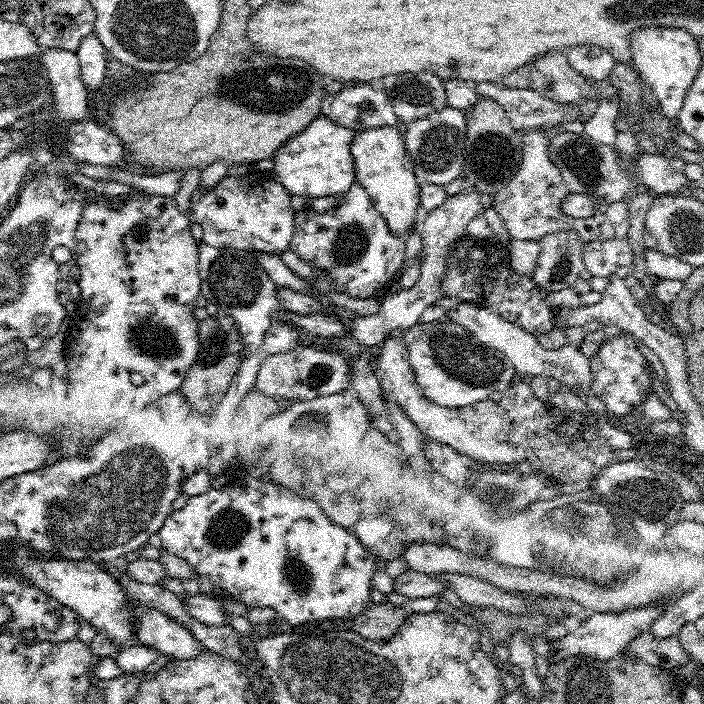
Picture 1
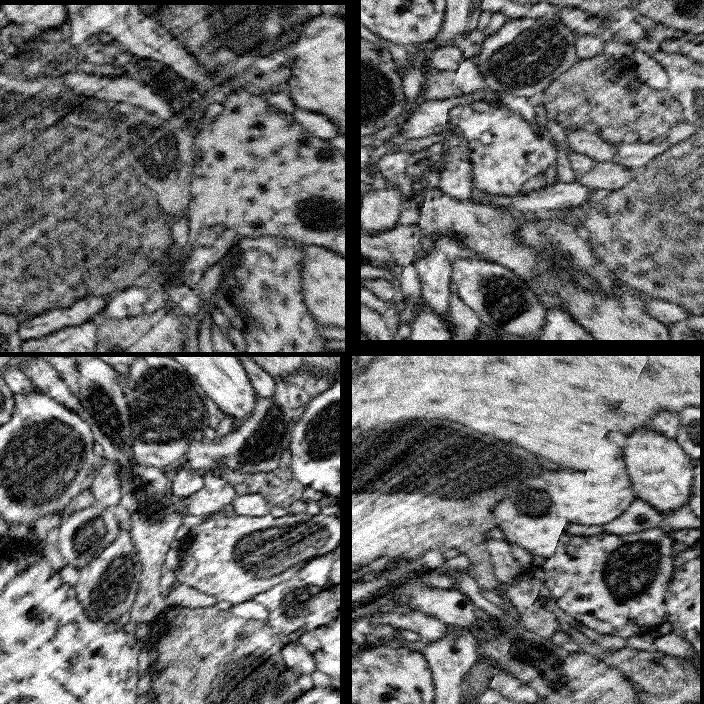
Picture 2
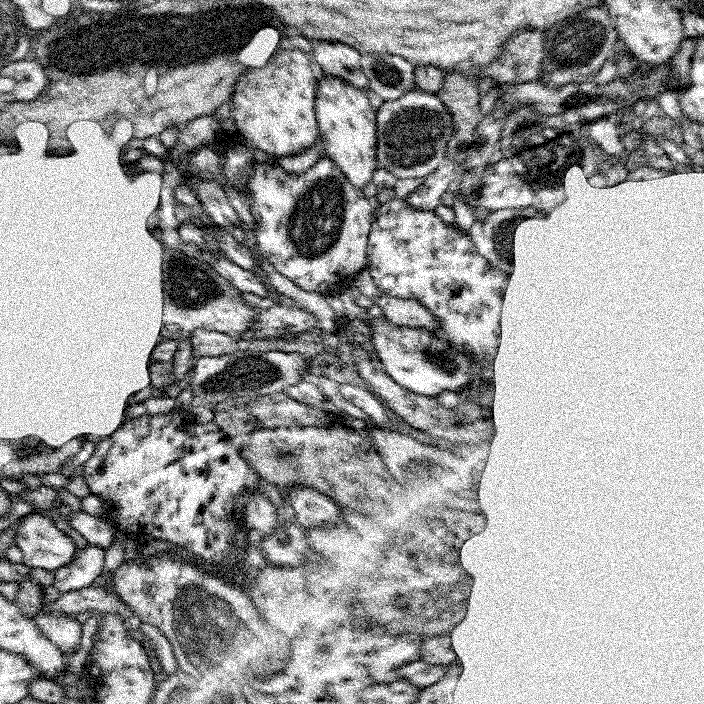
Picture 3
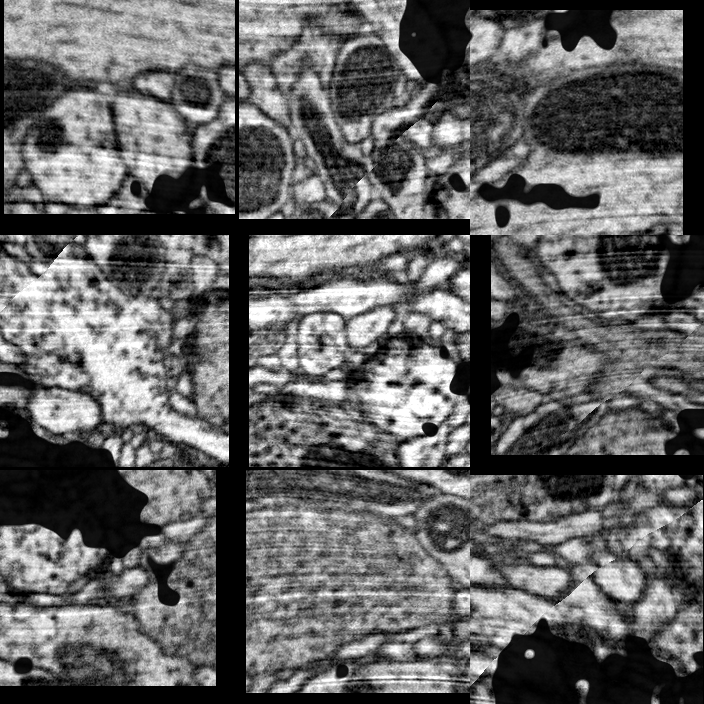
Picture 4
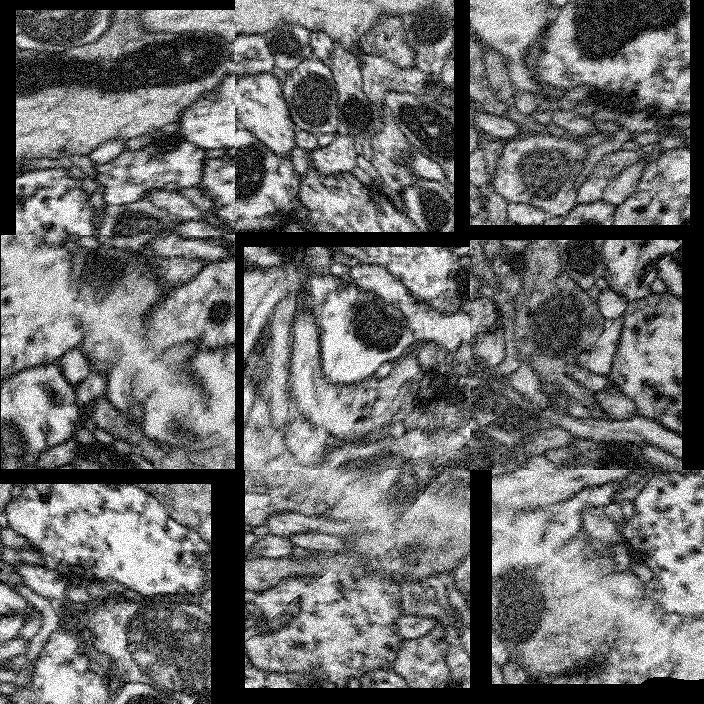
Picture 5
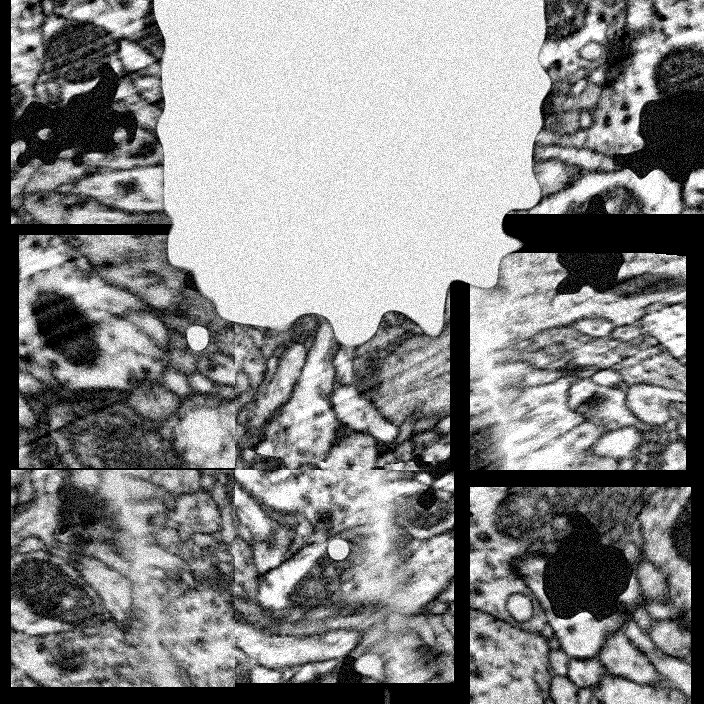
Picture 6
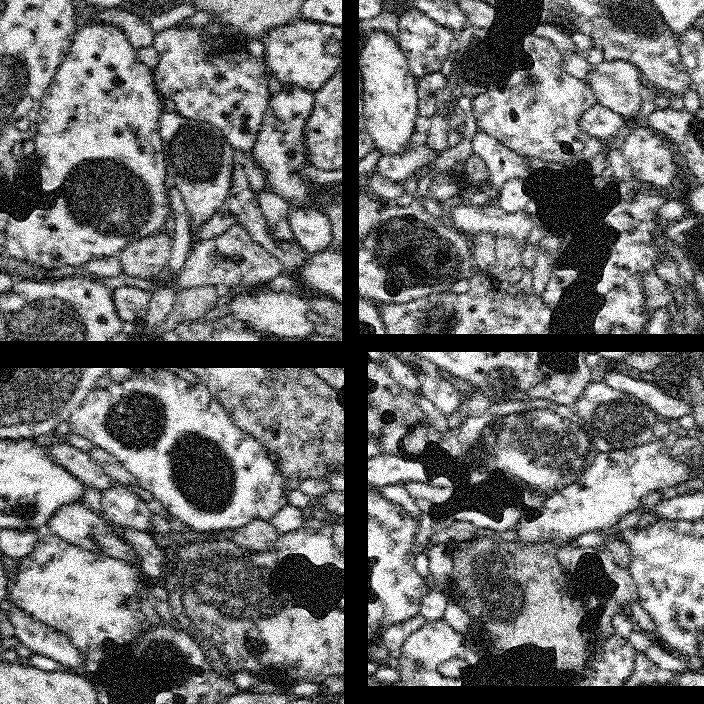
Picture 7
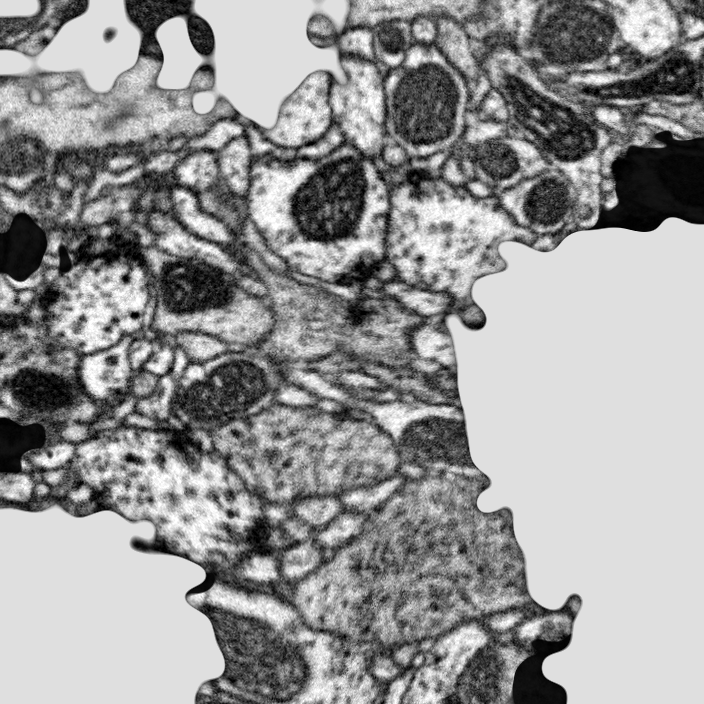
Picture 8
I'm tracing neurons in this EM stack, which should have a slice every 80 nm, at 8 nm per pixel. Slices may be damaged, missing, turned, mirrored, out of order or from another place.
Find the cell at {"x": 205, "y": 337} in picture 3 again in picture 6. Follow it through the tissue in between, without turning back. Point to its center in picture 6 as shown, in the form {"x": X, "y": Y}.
{"x": 55, "y": 173}

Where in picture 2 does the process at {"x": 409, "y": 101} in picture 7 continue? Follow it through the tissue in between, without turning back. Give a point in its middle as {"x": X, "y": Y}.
{"x": 662, "y": 471}

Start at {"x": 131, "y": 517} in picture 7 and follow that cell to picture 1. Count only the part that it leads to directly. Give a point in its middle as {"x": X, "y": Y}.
{"x": 207, "y": 610}

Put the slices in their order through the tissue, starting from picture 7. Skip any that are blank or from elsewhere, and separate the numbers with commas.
7, 6, 1, 5, 3, 8, 4, 2

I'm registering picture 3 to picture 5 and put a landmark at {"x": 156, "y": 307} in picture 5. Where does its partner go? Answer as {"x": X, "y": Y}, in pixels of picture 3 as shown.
{"x": 231, "y": 321}

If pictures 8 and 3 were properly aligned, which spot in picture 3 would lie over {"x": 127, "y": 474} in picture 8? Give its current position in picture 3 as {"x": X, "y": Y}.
{"x": 134, "y": 472}

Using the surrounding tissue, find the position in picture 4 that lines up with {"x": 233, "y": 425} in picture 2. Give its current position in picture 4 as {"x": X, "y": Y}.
{"x": 420, "y": 84}

